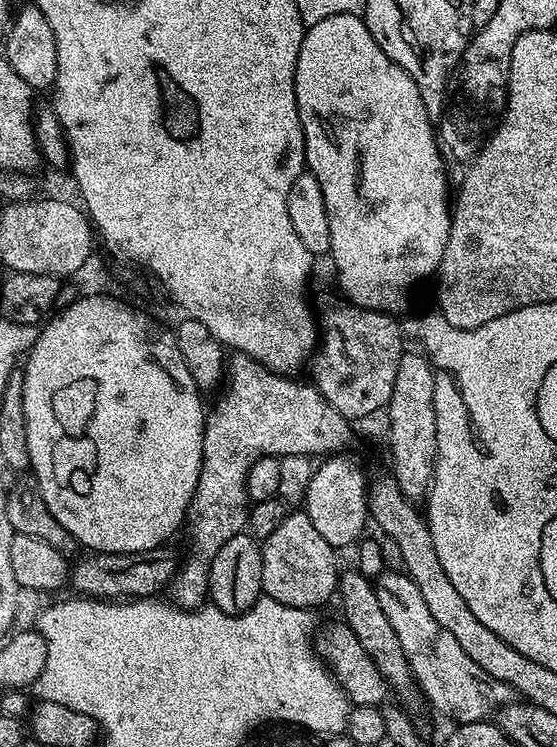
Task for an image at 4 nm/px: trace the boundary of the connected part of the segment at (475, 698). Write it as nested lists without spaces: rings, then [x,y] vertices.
[[[385,570],[381,576],[375,577],[376,593],[382,611],[390,626],[394,626],[394,634],[398,634],[398,642],[402,642],[402,650],[406,650],[406,662],[410,662],[412,677],[416,679],[423,699],[428,700],[444,716],[456,720],[457,725],[473,724],[479,720],[487,721],[489,717],[500,711],[506,704],[513,703],[514,693],[506,682],[498,682],[473,662],[458,646],[458,641],[443,626],[438,626],[422,599],[422,590],[403,570]]]

